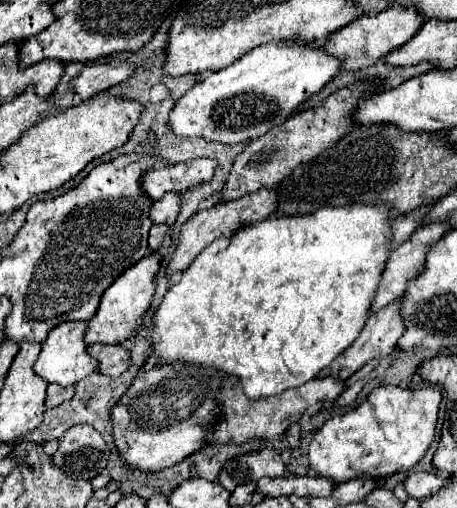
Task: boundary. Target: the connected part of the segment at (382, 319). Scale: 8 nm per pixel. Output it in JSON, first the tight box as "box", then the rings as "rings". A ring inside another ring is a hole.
{"box":[320,300,404,380],"rings":[[[398,300],[392,302],[388,308],[382,308],[380,312],[376,314],[370,314],[368,322],[364,324],[360,336],[352,342],[352,346],[348,346],[328,368],[324,368],[320,372],[320,376],[334,376],[338,380],[346,380],[350,378],[356,370],[360,370],[368,360],[374,360],[374,358],[386,358],[388,354],[394,352],[396,348],[396,342],[398,338],[404,334],[404,324],[400,320],[400,306],[398,306]]]}

